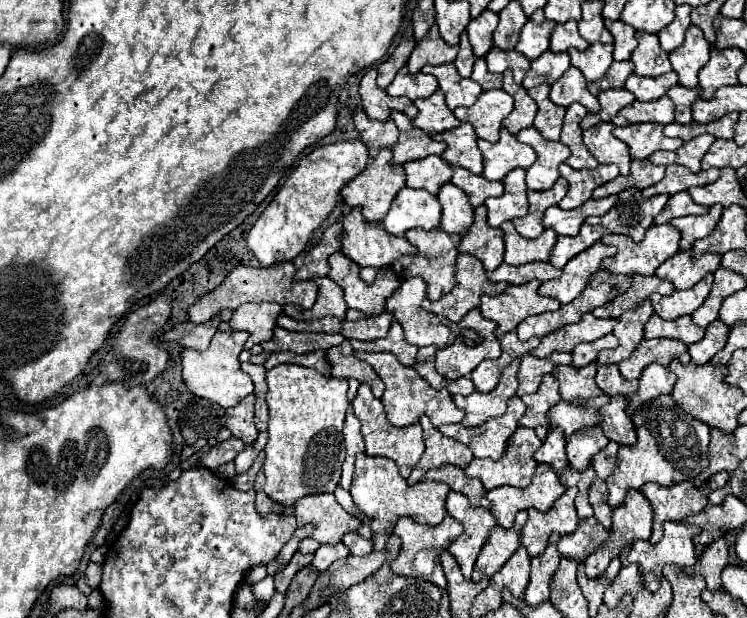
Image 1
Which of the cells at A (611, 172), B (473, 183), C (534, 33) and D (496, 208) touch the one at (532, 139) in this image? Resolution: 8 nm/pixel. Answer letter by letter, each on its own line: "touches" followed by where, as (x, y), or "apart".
A: touches (559, 166)
B: apart
C: apart
D: touches (525, 180)

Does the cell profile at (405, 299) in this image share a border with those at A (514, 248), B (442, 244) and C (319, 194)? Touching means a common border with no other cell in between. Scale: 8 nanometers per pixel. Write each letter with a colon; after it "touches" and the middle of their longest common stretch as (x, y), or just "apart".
A: apart
B: touches (421, 279)
C: apart

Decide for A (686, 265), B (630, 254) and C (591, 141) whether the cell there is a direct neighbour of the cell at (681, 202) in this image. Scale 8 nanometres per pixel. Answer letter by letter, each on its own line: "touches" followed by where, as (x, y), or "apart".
A: apart
B: touches (661, 224)
C: apart

